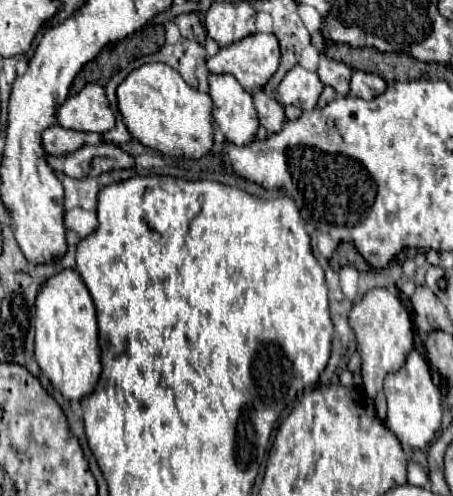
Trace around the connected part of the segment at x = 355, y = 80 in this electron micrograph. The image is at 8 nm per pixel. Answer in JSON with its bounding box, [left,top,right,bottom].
[352,72,386,100]

